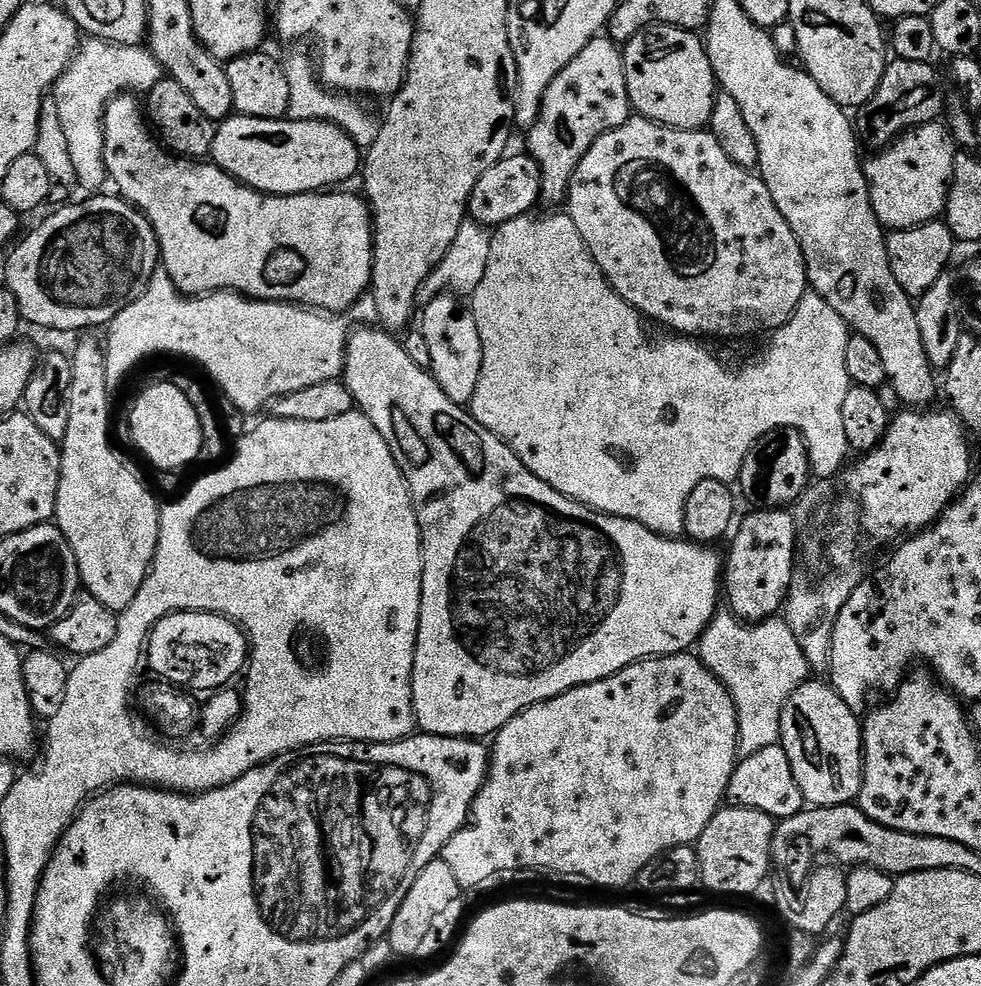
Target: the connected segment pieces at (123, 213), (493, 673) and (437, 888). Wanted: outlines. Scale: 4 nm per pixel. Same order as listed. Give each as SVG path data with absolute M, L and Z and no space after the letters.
M96 194L91 198L84 198L88 200L82 201L81 204L69 202L64 207L55 209L55 211L50 214L53 216L46 217L24 241L21 239L19 243L11 249L13 252L12 257L8 260L8 280L6 280L6 286L14 294L14 298L20 307L20 315L27 323L29 320L30 323L37 324L40 328L53 328L56 332L80 332L83 328L96 328L99 324L101 324L101 326L107 326L111 324L112 319L134 299L137 293L143 289L153 274L158 271L158 265L162 260L162 253L160 251L160 243L156 240L156 231L150 226L150 222L141 214L140 209L132 207L127 200L121 198L119 195L104 195L105 194Z
M372 326L357 327L349 335L342 379L350 390L355 407L368 416L370 422L374 422L378 434L386 438L386 446L390 446L390 454L394 454L394 462L398 462L402 470L412 495L412 505L416 507L424 569L420 625L412 671L412 709L421 733L429 736L488 738L499 732L502 726L506 726L506 722L510 722L510 718L514 718L524 708L561 696L563 692L583 684L610 678L640 660L650 660L654 656L676 656L697 647L700 637L709 631L712 618L718 611L716 603L722 600L722 556L715 552L715 547L687 538L659 536L636 520L595 512L593 508L587 508L554 490L542 482L542 478L533 474L503 440L483 428L467 407L446 398L442 386L438 386L431 371L417 366L393 333L379 327L368 327Z
M442 858L431 860L422 870L422 874L414 878L414 886L410 886L402 906L398 906L398 914L394 914L394 922L386 937L386 943L393 953L397 957L413 956L416 960L424 960L427 956L442 951L464 916L463 895L465 893L458 878L454 878L450 866L446 866Z

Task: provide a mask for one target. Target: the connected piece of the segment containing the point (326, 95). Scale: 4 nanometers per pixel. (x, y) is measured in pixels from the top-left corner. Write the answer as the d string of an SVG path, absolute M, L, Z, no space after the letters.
M294 54L285 61L285 74L290 87L290 106L287 117L298 121L330 121L339 126L357 147L367 148L378 136L379 119L376 119L361 105L359 99L347 93L335 93L325 88L319 79L313 59L308 55Z

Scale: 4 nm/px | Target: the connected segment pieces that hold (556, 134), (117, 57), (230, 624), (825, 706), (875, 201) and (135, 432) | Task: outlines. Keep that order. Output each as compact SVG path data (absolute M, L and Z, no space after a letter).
M597 38L589 42L550 82L542 98L540 113L531 128L527 129L527 155L534 158L542 174L542 196L545 201L556 204L568 195L574 170L582 158L610 130L622 126L633 111L628 101L624 54L621 45L611 38Z
M88 38L76 49L76 55L68 64L68 68L58 77L51 94L58 102L59 119L62 121L62 134L66 134L66 150L70 150L70 162L74 162L76 184L84 187L88 194L96 194L109 179L104 157L104 115L111 100L125 94L146 94L160 80L165 79L166 73L160 67L158 58L147 47L122 46L110 44L107 40Z
M174 610L152 627L146 645L146 664L152 667L153 677L192 694L212 694L231 685L228 683L245 671L249 659L244 629L235 620L214 612Z
M809 678L790 694L782 706L779 744L790 758L790 770L794 770L794 782L802 790L805 805L837 808L859 797L864 777L862 724L831 683Z
M933 122L904 133L887 148L877 151L869 164L867 161L863 165L872 209L885 229L917 228L919 224L930 224L943 217L956 154L949 129L943 123Z
M171 382L152 384L132 404L132 417L128 424L132 427L132 440L136 448L156 468L165 468L172 472L175 468L184 468L187 464L196 464L200 458L202 446L202 426L194 406L178 386Z

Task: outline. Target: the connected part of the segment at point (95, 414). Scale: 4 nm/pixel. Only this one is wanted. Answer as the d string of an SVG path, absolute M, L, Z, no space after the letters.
M80 340L70 352L72 381L68 391L70 422L60 448L60 481L56 495L54 523L70 542L78 562L80 583L87 595L98 598L111 612L121 613L134 602L134 594L142 590L142 582L152 569L152 559L158 546L161 505L156 504L152 492L136 477L136 472L124 461L124 456L108 437L108 396L105 349L96 340Z

